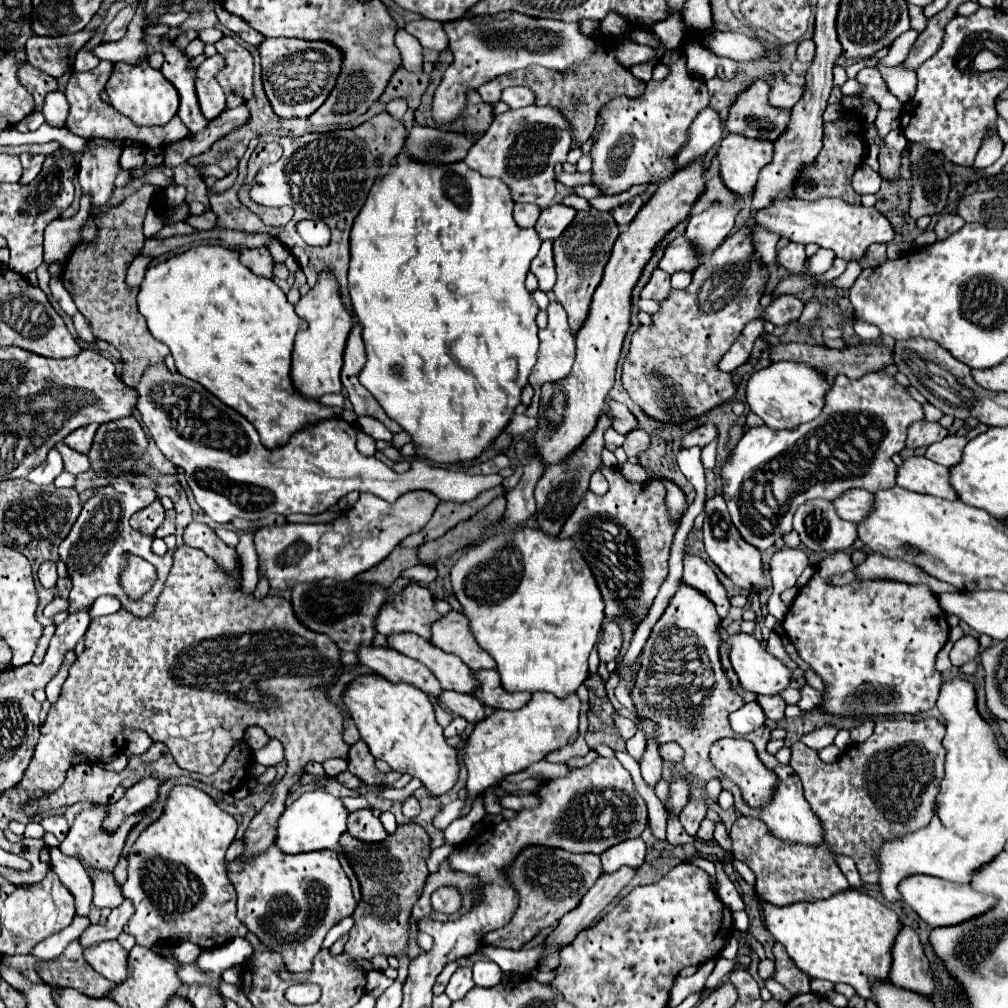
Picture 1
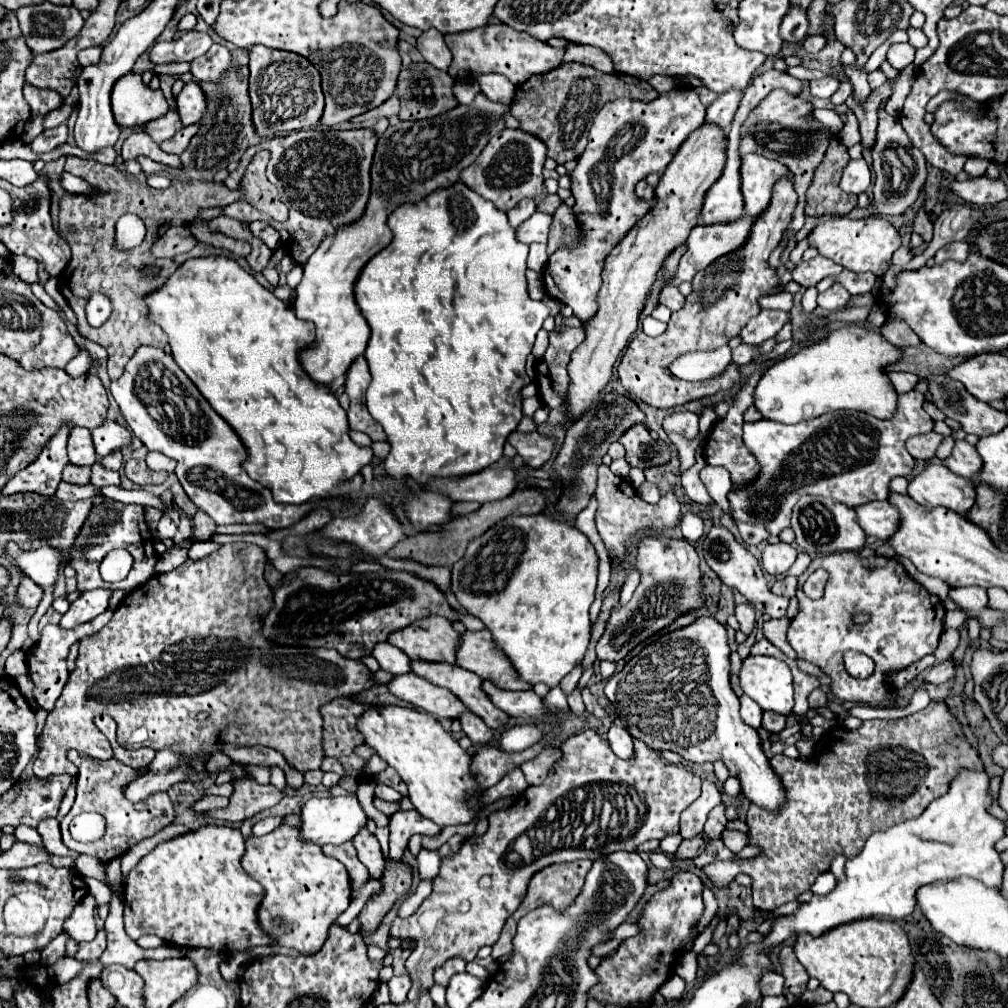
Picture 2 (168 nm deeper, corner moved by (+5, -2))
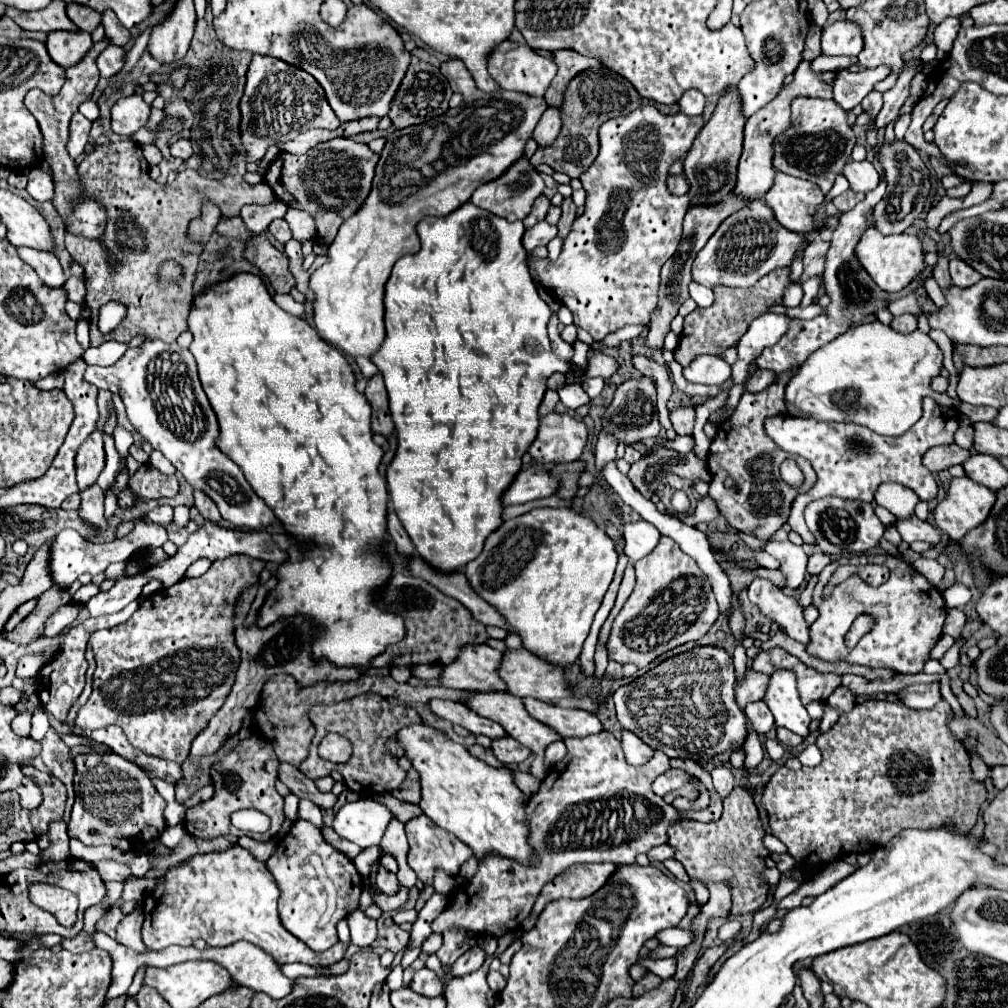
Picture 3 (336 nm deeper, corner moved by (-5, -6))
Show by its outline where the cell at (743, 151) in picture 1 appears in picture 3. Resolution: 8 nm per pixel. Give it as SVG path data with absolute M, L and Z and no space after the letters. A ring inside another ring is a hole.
M776 172L776 182L764 200L774 210L776 220L792 232L808 234L824 228L824 224L814 222L816 210L824 202L824 194L814 182Z

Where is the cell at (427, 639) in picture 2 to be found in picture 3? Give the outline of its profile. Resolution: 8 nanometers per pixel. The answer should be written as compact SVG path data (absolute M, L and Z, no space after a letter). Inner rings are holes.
M486 644L466 646L458 662L444 666L440 684L474 692L506 692L506 684L498 678L498 662L502 662L500 650Z

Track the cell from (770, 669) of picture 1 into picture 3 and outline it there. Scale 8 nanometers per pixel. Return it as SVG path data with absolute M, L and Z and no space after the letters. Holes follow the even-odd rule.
M778 670L770 676L770 686L766 692L764 702L768 704L770 712L774 714L776 726L788 728L794 734L800 734L802 738L810 736L810 716L800 702L796 680L790 670Z

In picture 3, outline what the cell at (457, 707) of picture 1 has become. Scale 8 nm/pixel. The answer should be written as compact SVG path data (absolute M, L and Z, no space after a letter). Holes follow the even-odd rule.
M510 736L492 740L492 752L502 764L520 764L530 756L530 748L524 748Z

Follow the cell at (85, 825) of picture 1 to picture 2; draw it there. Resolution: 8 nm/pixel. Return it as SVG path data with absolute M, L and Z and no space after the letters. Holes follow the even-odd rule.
M70 750L68 752L68 760L74 762L78 766L78 782L76 782L76 802L72 806L72 810L66 814L66 818L60 822L62 826L62 842L74 850L74 852L82 852L88 854L100 862L110 862L116 856L122 856L130 850L130 844L138 844L140 840L154 836L156 832L160 832L164 826L168 826L174 818L174 808L172 802L168 798L166 792L158 792L154 796L148 796L142 802L130 802L126 800L122 788L136 778L136 770L132 770L130 766L122 764L116 758L110 760L96 760L96 758L88 758L86 754L80 754L78 750ZM80 812L98 812L106 818L106 834L96 840L96 842L76 842L70 836L70 822L74 816L78 816Z

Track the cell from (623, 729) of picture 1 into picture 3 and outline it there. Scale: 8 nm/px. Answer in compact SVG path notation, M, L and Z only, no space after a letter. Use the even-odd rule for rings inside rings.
M628 730L622 732L622 748L626 754L626 762L630 762L632 766L642 766L654 756L654 748L646 746L636 734Z

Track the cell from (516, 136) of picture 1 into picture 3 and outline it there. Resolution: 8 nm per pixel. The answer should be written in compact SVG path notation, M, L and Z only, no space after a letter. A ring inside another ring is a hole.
M520 158L504 176L488 182L488 184L482 184L480 188L474 190L470 202L494 216L500 216L500 218L506 218L508 222L516 222L516 220L524 220L534 204L534 200L544 192L544 182L540 178L540 174L534 170L534 166L524 158Z

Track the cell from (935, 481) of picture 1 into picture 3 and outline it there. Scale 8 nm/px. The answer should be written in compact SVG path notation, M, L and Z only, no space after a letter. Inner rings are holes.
M954 478L948 496L934 510L936 528L952 540L962 540L968 530L988 518L996 502L996 492L970 478Z

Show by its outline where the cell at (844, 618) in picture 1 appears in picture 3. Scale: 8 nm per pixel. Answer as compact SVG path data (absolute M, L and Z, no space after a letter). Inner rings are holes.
M860 554L852 558L840 558L828 564L818 576L818 584L814 588L814 606L820 610L820 616L810 626L812 642L806 646L810 654L830 662L846 660L846 662L862 664L870 668L894 668L898 672L914 672L914 674L922 672L924 662L928 660L928 652L934 648L934 644L942 636L942 624L946 618L946 606L944 606L942 594L910 564L894 556L882 556L882 554L876 554L876 556ZM842 564L852 564L852 566L882 564L890 570L890 578L882 586L872 588L858 574L852 574L850 578L834 586L832 594L826 598L822 590L830 582L836 568ZM860 614L870 614L876 620L876 624L850 650L844 646L844 636Z

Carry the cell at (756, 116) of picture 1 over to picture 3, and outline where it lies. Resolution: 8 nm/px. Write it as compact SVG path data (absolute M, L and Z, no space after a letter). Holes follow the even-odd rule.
M796 98L792 102L792 126L774 142L774 168L810 180L820 186L824 194L830 192L838 174L856 146L856 136L848 124L846 112L832 100Z

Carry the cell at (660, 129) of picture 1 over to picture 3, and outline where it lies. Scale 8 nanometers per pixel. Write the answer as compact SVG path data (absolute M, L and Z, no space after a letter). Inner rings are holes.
M642 106L628 116L604 122L600 128L600 154L590 170L580 176L580 182L586 190L586 210L574 220L568 236L564 238L558 260L552 262L548 258L534 258L528 254L532 278L540 286L548 288L572 312L574 326L590 332L596 342L604 340L604 336L626 324L648 326L650 322L650 314L654 312L658 300L656 294L660 268L678 248L682 236L682 218L690 206L686 196L674 196L668 190L668 168L672 162L688 154L702 126L702 116L666 116L654 106Z

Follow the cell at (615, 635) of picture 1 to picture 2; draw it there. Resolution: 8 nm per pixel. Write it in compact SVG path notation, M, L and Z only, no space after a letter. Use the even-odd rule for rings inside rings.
M646 536L646 538L642 538L642 542L638 544L638 554L636 554L636 566L642 574L642 580L640 580L630 604L624 606L624 608L614 608L612 610L612 614L608 618L608 624L606 624L606 630L596 644L598 660L612 660L612 662L622 660L636 644L640 644L642 640L646 640L650 634L658 632L660 628L668 626L676 616L680 616L682 612L686 612L690 608L702 606L704 604L704 594L700 590L698 562L700 560L698 560L698 554L696 554L694 546L690 542L686 542L684 538L682 540L670 538L670 536Z

